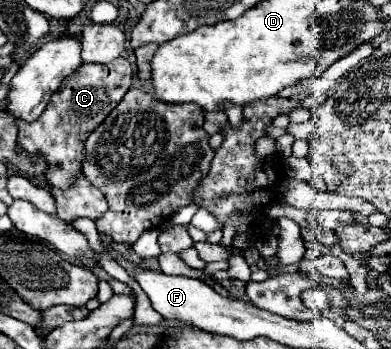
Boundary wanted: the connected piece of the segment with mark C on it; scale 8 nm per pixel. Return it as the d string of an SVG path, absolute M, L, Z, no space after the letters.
M120 57L106 65L82 63L64 83L60 91L52 95L48 107L36 123L18 127L18 145L28 153L42 155L48 159L48 183L54 187L70 187L72 179L82 171L82 153L86 137L104 121L104 117L120 103L124 93L130 89L132 67L126 57Z

